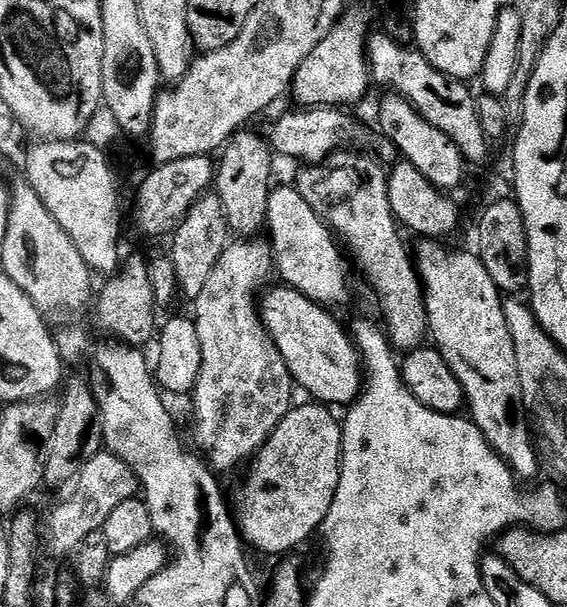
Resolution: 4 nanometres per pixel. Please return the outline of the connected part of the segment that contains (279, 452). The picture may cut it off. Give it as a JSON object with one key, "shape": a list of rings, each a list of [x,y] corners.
{"shape":[[[307,402],[301,406],[293,407],[292,411],[286,414],[286,418],[282,418],[282,422],[274,430],[274,434],[270,434],[268,441],[261,446],[259,452],[252,457],[248,472],[248,477],[244,480],[244,485],[240,488],[240,493],[236,496],[236,504],[234,500],[234,519],[239,527],[240,535],[245,545],[257,548],[260,552],[284,552],[280,554],[288,554],[291,548],[296,548],[299,544],[304,544],[312,535],[321,531],[326,514],[330,510],[330,506],[334,502],[334,494],[338,490],[338,478],[340,477],[340,459],[344,453],[344,429],[339,419],[335,420],[331,416],[329,409],[319,402]]]}

